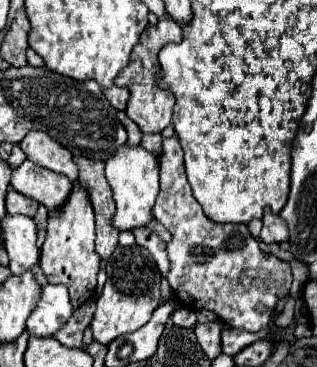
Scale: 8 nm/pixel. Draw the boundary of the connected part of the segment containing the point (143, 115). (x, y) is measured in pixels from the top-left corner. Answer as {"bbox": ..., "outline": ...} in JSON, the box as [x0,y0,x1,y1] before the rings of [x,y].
{"bbox":[115,17,183,133],"outline":[[[161,17],[157,21],[155,27],[147,27],[141,37],[139,43],[133,47],[131,51],[131,59],[129,65],[117,75],[115,85],[127,87],[131,91],[131,99],[127,103],[125,113],[129,115],[129,119],[133,119],[139,129],[143,133],[161,133],[169,123],[171,123],[171,115],[173,115],[173,93],[169,89],[163,89],[157,79],[161,75],[161,67],[157,63],[157,53],[161,51],[161,47],[165,47],[167,43],[179,43],[183,39],[181,35],[181,25],[177,21],[173,21],[171,17]]]}

